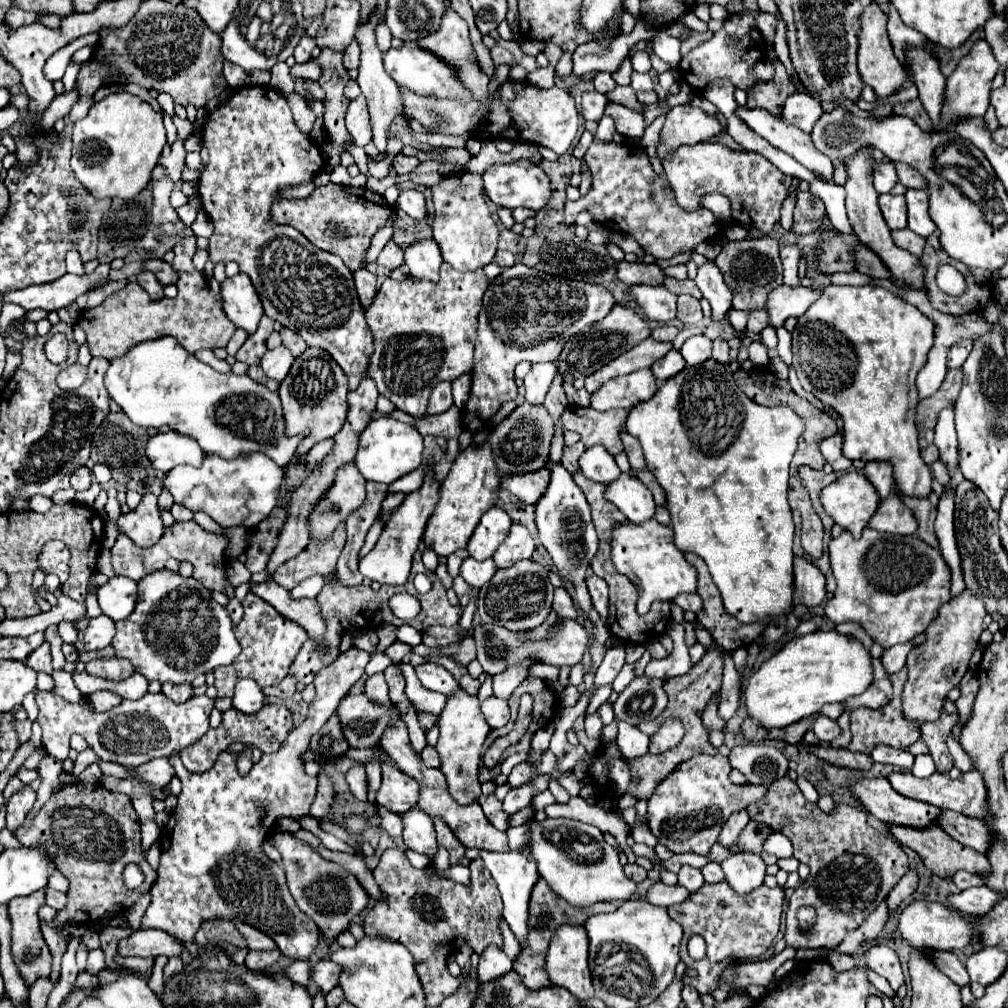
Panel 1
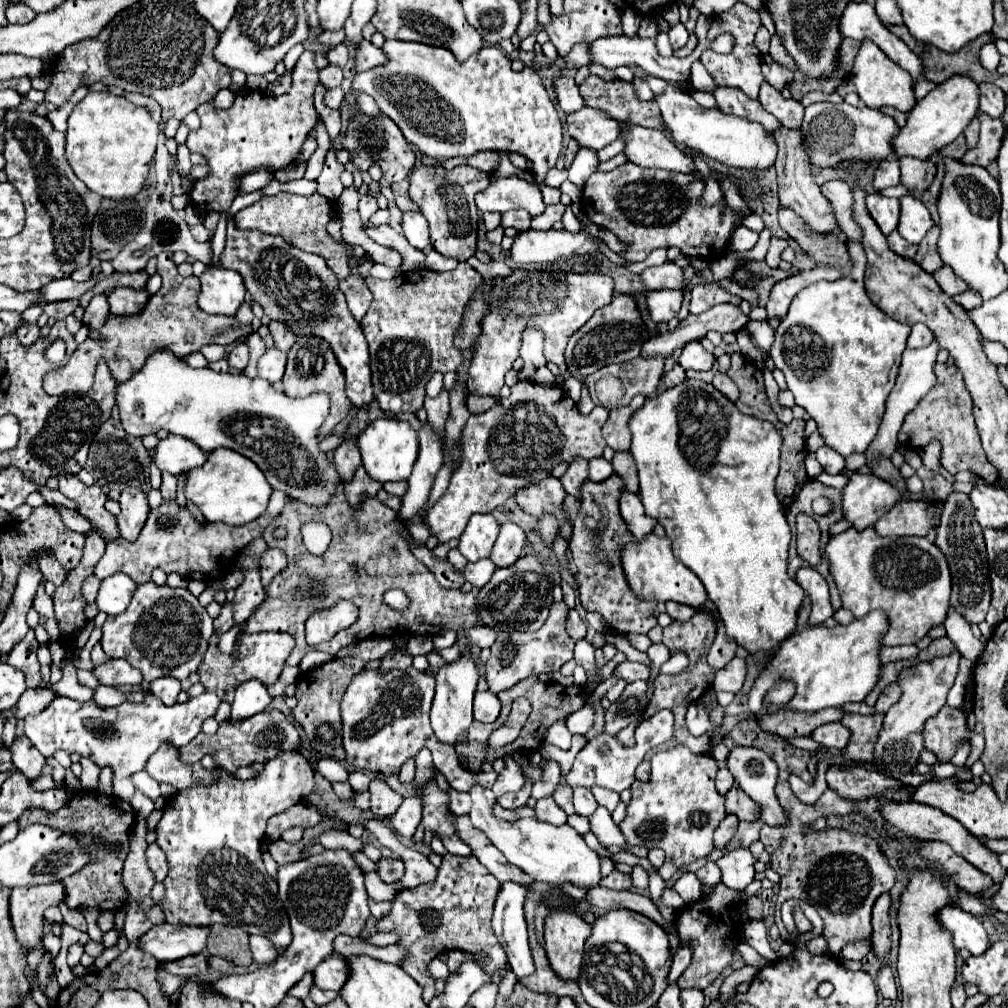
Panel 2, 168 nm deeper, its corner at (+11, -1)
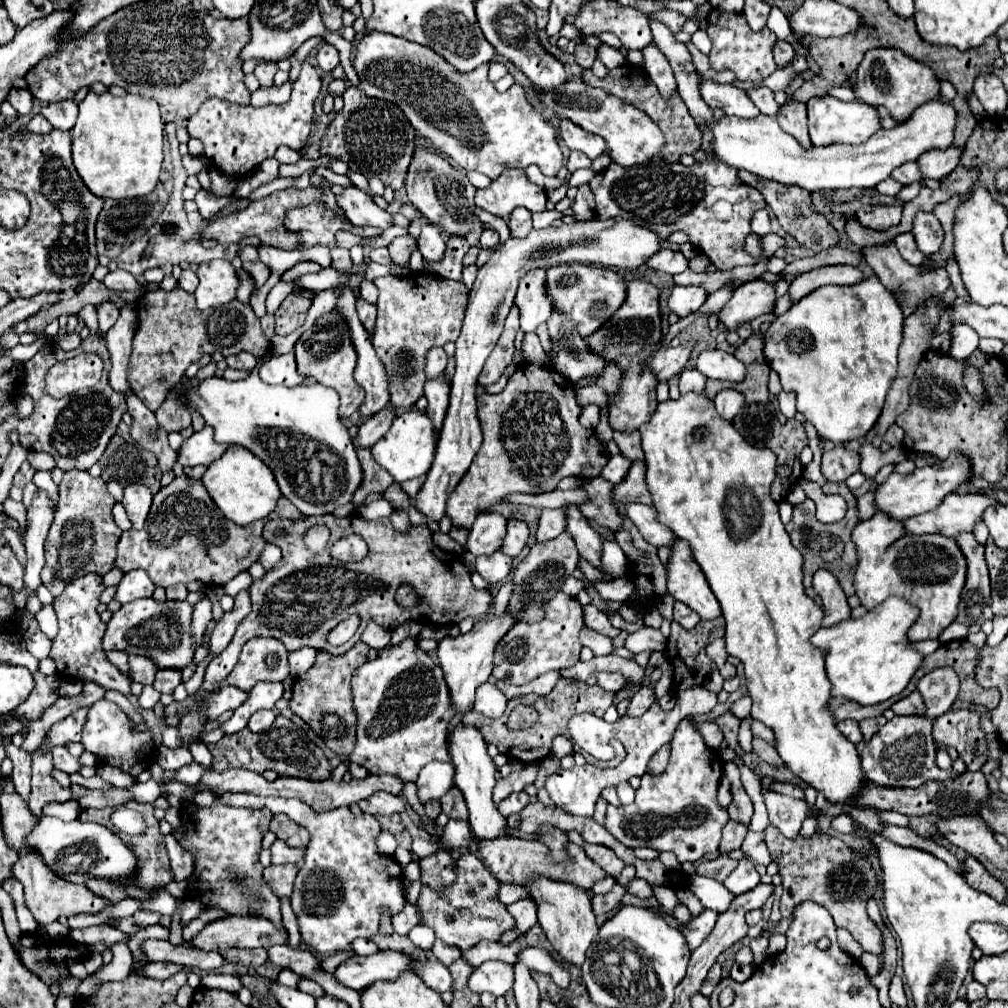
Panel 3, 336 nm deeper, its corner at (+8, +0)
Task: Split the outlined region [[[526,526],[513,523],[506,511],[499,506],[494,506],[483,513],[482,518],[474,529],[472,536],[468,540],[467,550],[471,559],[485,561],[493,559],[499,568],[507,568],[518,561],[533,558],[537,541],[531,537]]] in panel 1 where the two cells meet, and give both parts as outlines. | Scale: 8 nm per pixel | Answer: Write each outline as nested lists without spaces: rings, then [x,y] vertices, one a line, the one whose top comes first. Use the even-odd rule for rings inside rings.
[[[499,506],[483,513],[482,518],[468,540],[467,550],[471,559],[485,561],[498,550],[506,539],[513,521]]]
[[[513,523],[506,539],[498,546],[491,559],[499,568],[507,568],[518,561],[533,558],[537,541],[531,537],[526,526]]]

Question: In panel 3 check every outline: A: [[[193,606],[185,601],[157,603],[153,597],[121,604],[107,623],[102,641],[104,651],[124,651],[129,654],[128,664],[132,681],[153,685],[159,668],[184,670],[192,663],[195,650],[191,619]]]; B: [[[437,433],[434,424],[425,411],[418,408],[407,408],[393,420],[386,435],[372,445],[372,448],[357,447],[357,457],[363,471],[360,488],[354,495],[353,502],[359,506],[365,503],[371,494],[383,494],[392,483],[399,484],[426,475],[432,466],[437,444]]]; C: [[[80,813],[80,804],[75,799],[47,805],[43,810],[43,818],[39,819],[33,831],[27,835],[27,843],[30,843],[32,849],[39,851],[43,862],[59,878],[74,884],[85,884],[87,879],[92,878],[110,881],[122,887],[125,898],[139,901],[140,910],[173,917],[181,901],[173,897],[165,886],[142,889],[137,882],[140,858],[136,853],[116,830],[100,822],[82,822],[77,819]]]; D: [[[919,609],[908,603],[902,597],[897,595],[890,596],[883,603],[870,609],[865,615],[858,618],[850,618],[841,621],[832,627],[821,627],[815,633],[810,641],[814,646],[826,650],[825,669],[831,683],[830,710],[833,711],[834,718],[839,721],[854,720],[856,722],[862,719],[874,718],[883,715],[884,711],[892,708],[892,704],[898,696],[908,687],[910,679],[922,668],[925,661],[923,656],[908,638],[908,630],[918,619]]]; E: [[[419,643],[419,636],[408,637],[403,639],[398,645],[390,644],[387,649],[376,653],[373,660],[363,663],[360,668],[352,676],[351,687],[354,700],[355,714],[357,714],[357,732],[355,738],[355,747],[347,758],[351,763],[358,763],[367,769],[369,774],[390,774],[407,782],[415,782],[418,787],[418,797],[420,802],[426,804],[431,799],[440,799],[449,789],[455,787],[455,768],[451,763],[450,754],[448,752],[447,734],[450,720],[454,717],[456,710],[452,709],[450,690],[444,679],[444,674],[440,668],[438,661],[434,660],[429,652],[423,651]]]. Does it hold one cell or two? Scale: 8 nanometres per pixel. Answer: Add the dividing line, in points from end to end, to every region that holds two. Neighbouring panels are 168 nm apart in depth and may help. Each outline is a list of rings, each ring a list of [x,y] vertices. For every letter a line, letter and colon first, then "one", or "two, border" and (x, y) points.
A: two, border (129, 654), (144, 654), (159, 667)
B: two, border (371, 448), (370, 452), (373, 458), (391, 476), (394, 482)
C: two, border (43, 816), (58, 816), (64, 821), (76, 818)
D: two, border (893, 697), (891, 696), (882, 702), (868, 705), (855, 702), (849, 698), (833, 698)
E: two, border (450, 762), (436, 759), (428, 762), (419, 771), (415, 781)

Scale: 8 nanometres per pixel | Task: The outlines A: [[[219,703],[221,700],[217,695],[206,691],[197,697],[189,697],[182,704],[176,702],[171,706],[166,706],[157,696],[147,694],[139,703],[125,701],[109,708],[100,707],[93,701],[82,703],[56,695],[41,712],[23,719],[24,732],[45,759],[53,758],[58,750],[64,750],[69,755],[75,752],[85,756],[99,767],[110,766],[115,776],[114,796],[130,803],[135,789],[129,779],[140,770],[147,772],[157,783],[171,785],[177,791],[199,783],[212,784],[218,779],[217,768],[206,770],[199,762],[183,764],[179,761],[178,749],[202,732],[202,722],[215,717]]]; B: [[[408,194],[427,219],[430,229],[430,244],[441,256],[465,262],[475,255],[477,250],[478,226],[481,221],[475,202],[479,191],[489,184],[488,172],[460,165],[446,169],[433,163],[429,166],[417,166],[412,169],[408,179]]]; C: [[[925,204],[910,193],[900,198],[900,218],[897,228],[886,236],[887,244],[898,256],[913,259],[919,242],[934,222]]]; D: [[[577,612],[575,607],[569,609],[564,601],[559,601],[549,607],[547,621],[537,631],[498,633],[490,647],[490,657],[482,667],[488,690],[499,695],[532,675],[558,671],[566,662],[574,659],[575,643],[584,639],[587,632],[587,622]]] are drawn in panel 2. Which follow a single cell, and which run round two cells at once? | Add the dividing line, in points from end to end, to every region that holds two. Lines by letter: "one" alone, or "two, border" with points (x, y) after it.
A: two, border (178, 748), (172, 744), (162, 744), (147, 759), (144, 769)
B: one
C: two, border (895, 229), (905, 239), (917, 245)
D: two, border (569, 609), (565, 618), (565, 631), (575, 641)

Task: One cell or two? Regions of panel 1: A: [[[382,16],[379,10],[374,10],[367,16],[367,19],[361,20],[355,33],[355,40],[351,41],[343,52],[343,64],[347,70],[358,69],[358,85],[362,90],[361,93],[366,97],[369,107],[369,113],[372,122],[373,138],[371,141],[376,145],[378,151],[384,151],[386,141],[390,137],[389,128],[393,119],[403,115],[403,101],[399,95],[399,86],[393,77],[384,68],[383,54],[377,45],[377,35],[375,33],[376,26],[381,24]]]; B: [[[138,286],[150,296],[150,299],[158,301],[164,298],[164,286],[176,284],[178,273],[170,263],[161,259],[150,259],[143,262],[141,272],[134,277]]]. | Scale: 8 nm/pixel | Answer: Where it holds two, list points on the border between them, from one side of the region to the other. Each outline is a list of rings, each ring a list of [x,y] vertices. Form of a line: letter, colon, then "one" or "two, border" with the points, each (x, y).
A: two, border (356, 39), (360, 52), (358, 68)
B: two, border (141, 272), (148, 270), (163, 286)

